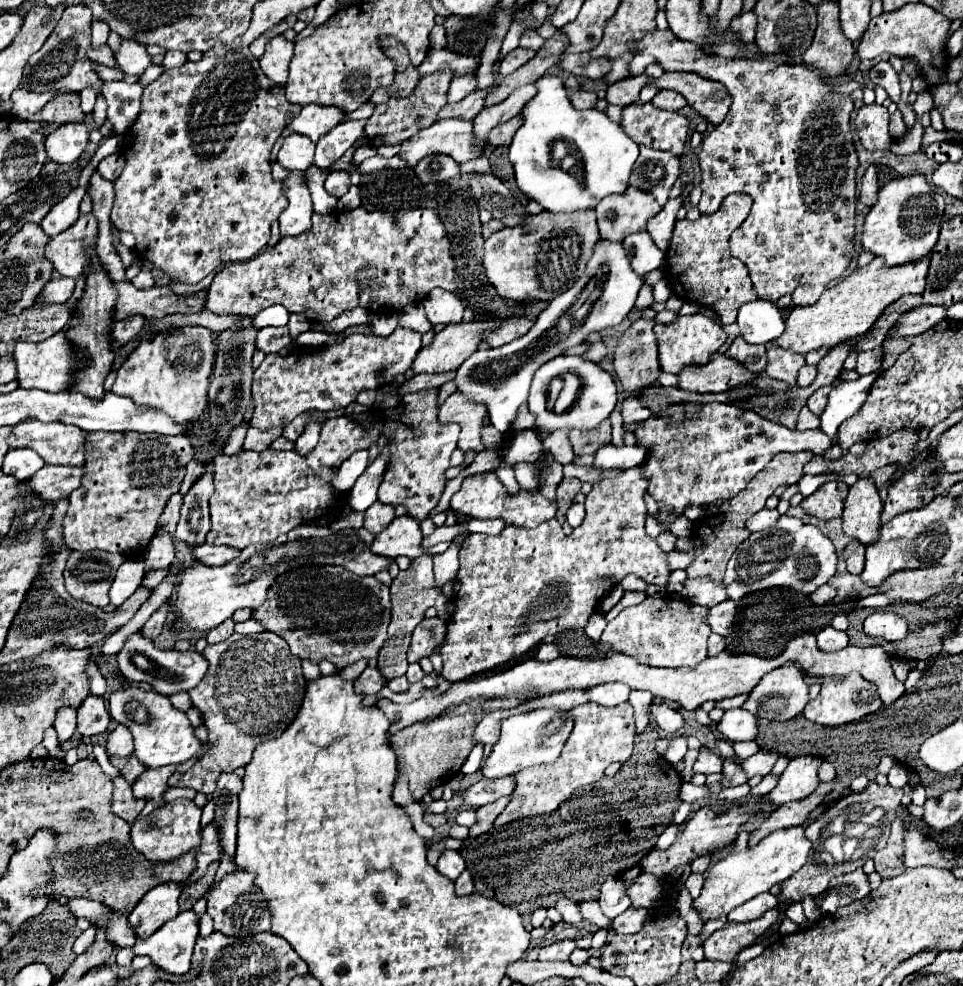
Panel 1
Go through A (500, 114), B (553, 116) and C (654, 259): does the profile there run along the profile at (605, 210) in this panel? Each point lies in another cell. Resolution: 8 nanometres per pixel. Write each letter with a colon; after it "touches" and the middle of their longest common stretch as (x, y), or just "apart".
A: apart
B: touches (611, 194)
C: touches (632, 233)

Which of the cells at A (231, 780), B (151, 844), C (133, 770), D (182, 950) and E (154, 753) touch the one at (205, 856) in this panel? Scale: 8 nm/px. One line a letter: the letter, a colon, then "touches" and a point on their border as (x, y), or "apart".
A: touches (219, 837)
B: touches (200, 839)
C: apart
D: apart
E: apart

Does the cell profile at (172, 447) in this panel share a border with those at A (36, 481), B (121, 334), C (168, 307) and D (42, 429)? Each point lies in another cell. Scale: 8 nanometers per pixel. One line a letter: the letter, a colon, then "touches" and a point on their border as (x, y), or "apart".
A: touches (80, 482)
B: apart
C: apart
D: touches (84, 449)

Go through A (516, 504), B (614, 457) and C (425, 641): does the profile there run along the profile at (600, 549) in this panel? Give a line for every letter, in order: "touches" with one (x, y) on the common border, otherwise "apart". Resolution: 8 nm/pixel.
A: touches (529, 527)
B: touches (630, 468)
C: touches (445, 636)

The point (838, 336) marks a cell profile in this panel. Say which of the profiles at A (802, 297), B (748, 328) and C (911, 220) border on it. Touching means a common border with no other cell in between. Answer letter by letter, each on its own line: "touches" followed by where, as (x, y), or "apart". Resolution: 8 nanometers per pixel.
A: touches (814, 303)
B: touches (783, 331)
C: touches (901, 264)

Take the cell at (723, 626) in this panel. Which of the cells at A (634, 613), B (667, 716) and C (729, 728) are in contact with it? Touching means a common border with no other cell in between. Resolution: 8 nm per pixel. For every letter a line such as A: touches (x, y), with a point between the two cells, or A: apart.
A: touches (707, 622)
B: apart
C: apart

